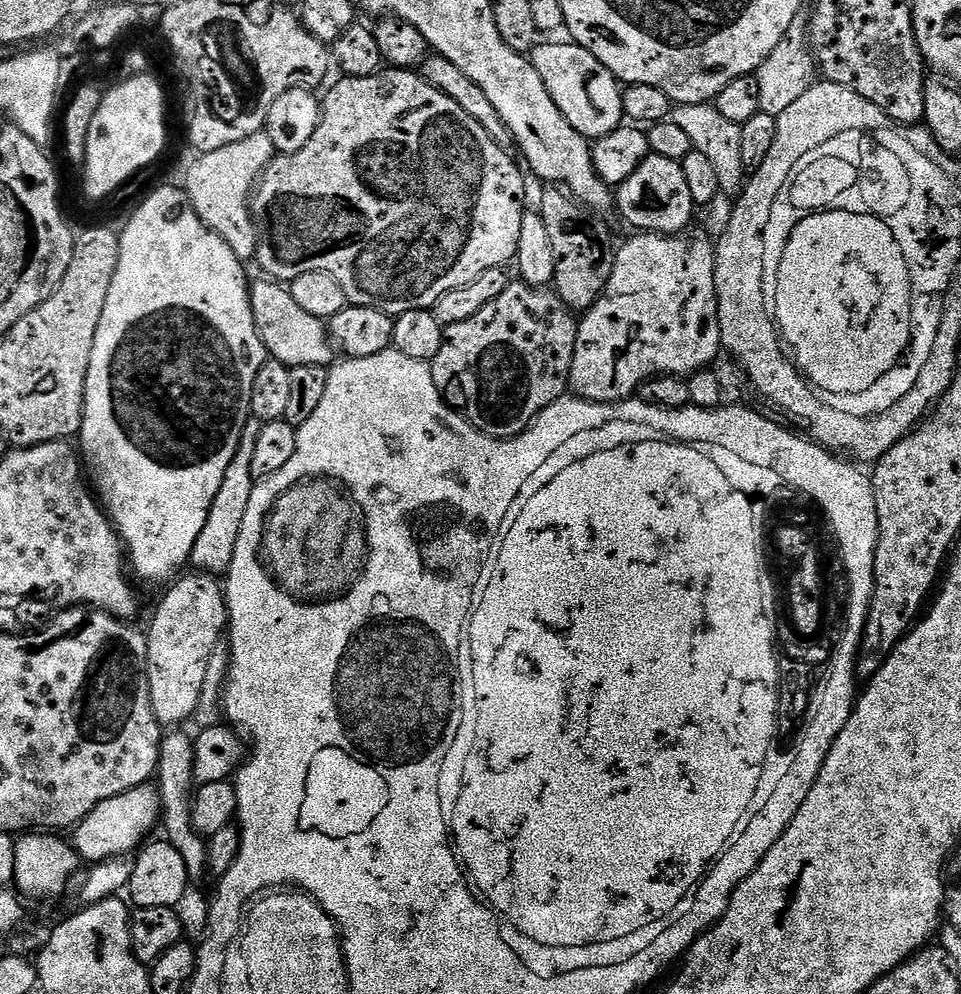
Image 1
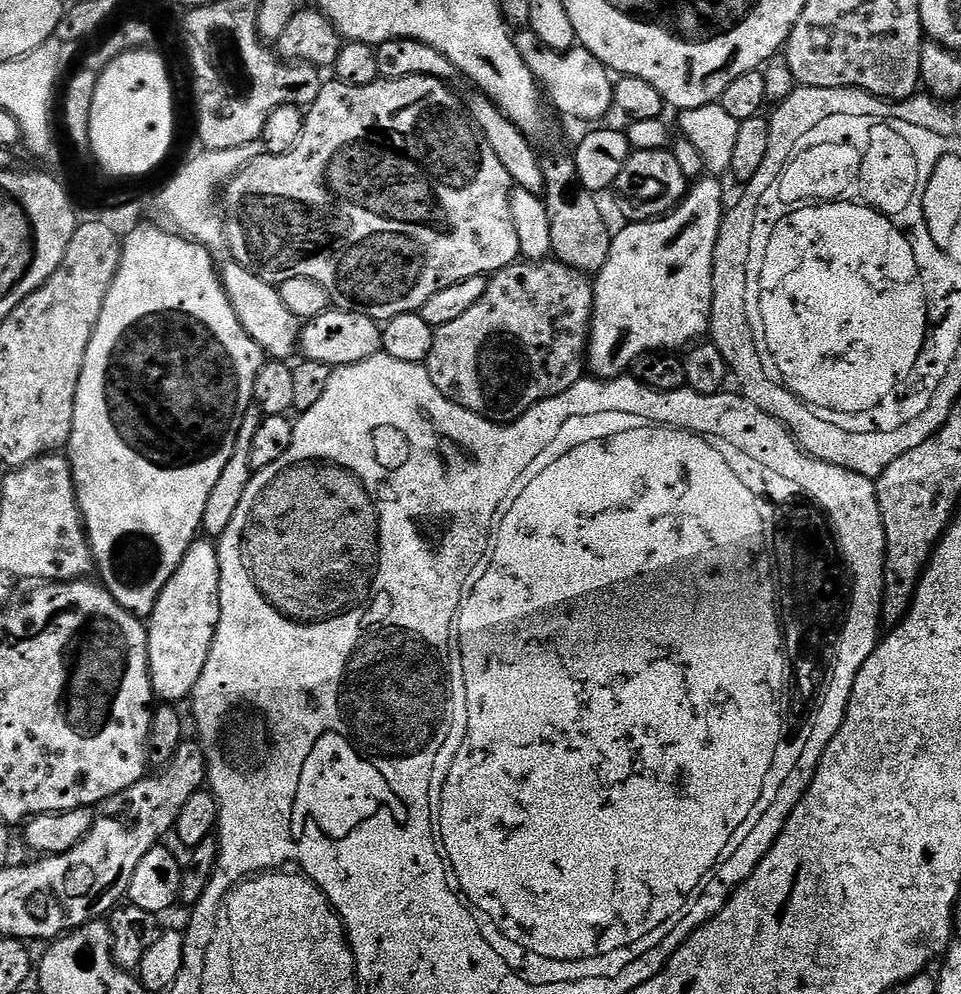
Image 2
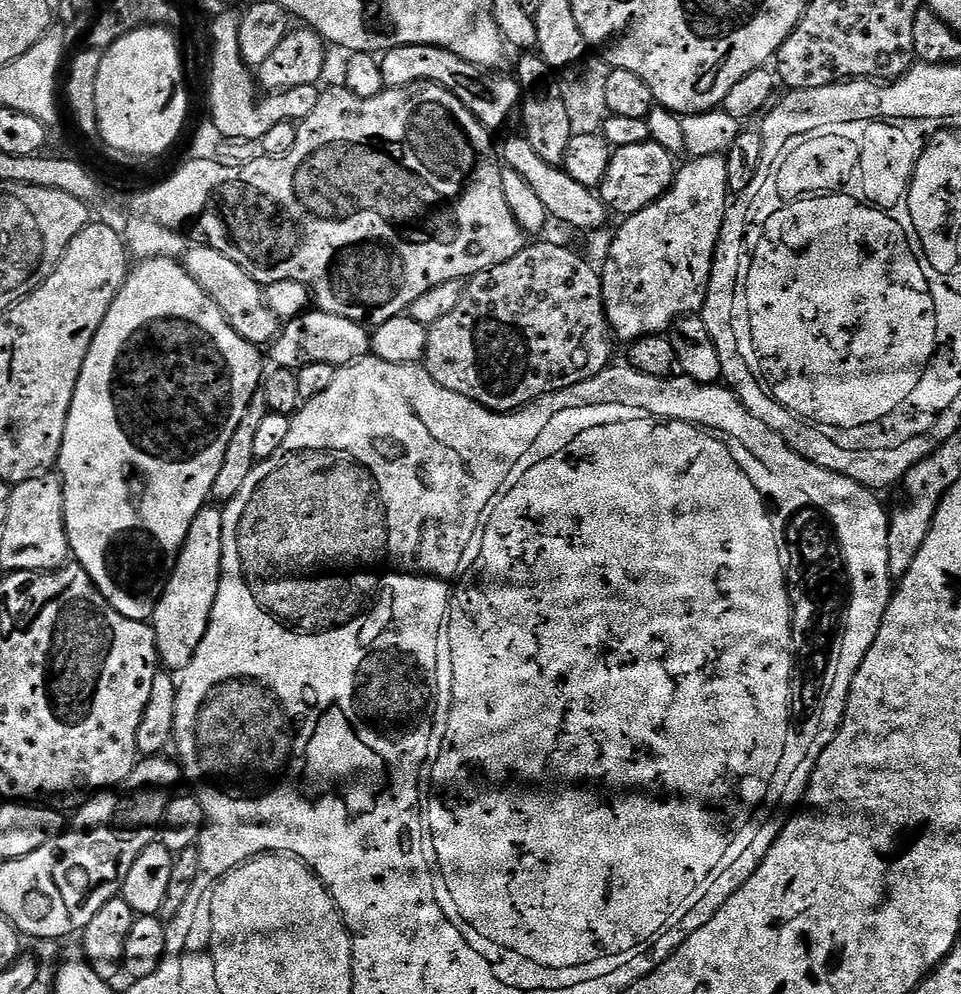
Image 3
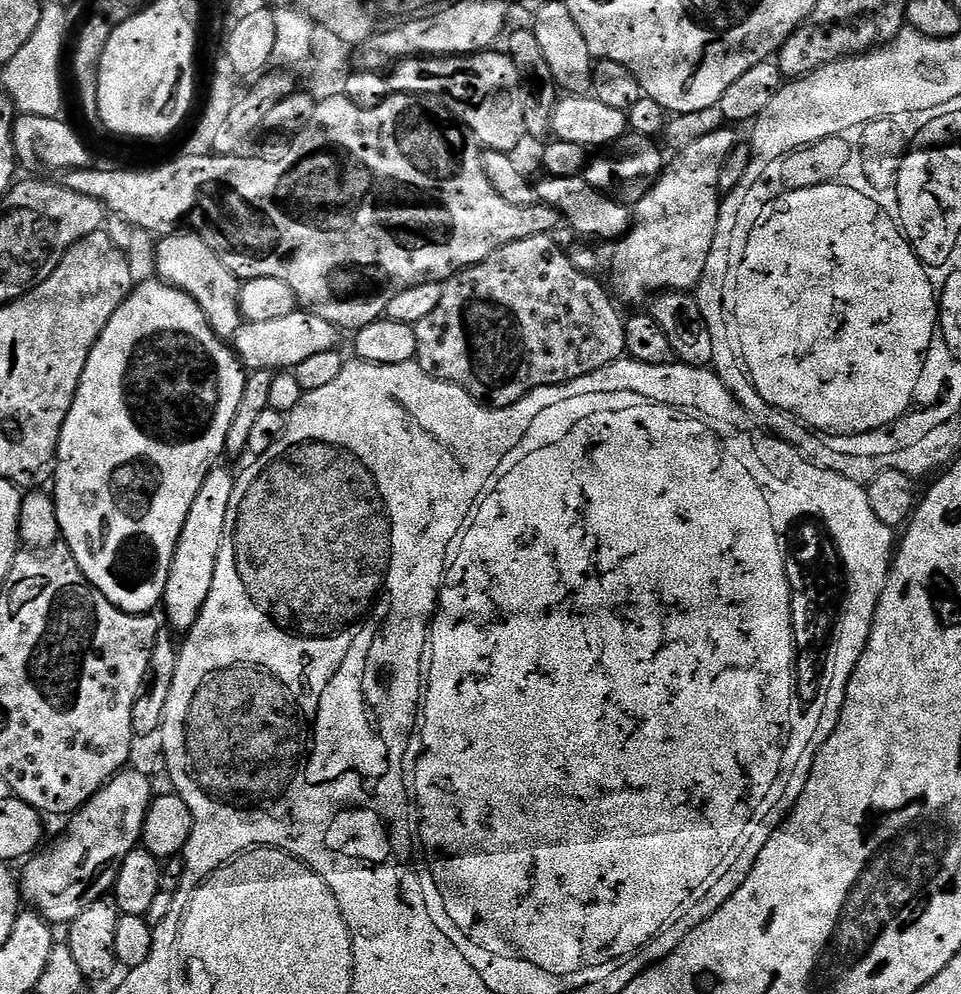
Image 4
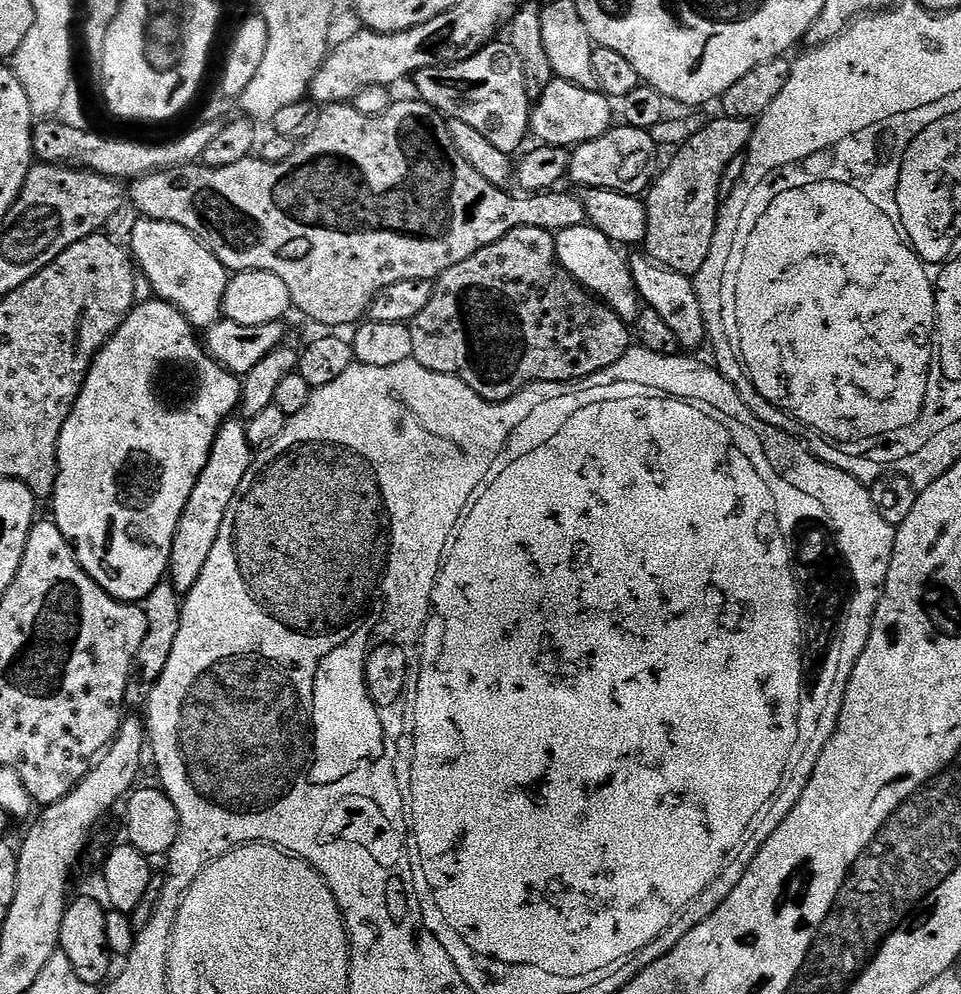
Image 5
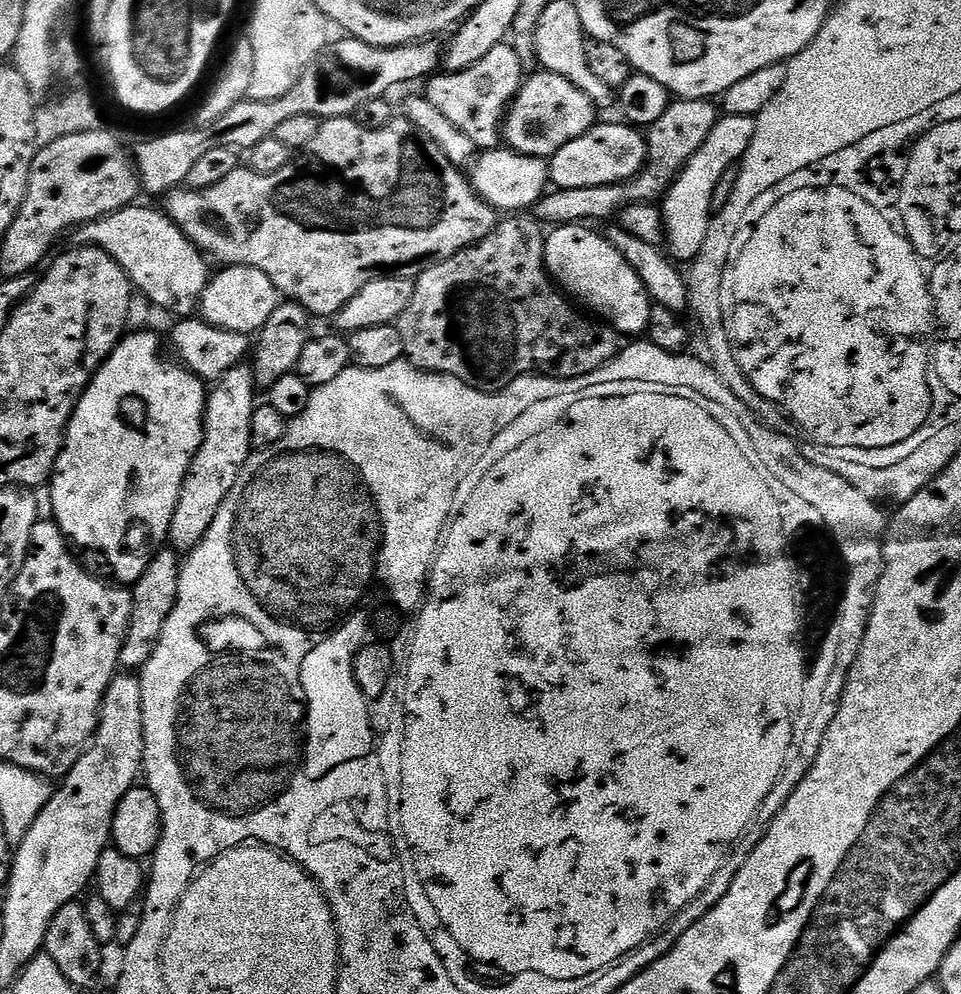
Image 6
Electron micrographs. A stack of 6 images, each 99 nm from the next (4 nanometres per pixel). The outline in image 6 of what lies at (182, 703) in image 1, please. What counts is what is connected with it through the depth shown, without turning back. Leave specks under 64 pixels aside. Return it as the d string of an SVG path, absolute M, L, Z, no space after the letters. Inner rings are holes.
M247 363L231 368L225 376L215 381L209 391L208 405L204 411L204 441L194 462L190 462L178 506L174 506L174 518L170 518L168 540L177 553L193 552L202 538L206 538L206 530L210 530L222 502L226 502L230 490L234 490L238 474L253 453L250 418L256 409L256 395L256 379Z

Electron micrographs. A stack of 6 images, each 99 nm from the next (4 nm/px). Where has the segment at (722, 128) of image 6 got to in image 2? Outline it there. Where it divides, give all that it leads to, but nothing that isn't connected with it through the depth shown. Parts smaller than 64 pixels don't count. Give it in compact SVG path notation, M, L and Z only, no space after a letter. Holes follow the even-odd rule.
M700 178L691 185L687 196L666 216L657 220L628 222L612 237L610 258L594 276L592 325L588 331L586 368L597 380L616 380L631 369L632 363L647 352L675 353L707 337L712 322L714 298L714 250L720 224L726 211L721 205L719 179Z

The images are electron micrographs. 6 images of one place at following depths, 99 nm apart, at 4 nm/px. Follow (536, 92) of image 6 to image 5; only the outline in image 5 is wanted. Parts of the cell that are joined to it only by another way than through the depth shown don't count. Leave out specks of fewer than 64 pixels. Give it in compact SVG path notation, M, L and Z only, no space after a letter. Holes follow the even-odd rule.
M553 78L541 96L535 97L531 105L530 132L544 146L571 149L577 144L597 140L613 127L614 104L599 90L582 90L570 82Z

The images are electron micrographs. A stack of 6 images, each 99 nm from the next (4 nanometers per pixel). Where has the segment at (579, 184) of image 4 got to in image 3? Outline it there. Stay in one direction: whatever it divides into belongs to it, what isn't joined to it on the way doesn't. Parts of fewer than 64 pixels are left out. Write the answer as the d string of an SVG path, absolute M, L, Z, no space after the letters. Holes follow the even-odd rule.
M516 134L504 144L504 156L502 152L502 164L504 168L514 170L526 180L527 185L538 194L542 206L546 206L549 217L553 221L561 220L572 228L581 228L584 232L592 232L600 228L610 217L609 209L604 207L604 201L593 189L582 186L582 182L574 182L570 174L564 172L563 167L543 161L534 154L530 142L524 135Z

